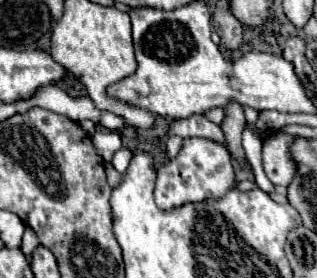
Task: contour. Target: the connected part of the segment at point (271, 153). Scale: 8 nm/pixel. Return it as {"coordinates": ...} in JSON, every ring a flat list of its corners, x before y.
{"coordinates":[[274,134,264,140,262,156,264,156,264,172,272,184,288,186,296,172,296,164,288,152,288,146,294,138,288,134]]}

